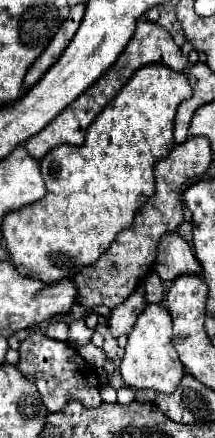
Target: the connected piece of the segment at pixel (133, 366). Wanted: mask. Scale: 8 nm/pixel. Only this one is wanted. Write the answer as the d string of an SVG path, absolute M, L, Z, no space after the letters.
M151 303L141 311L133 331L129 333L125 357L121 361L119 371L123 381L135 389L153 389L161 393L173 393L173 389L185 375L185 367L179 361L179 355L171 341L171 313L167 311L165 305Z

